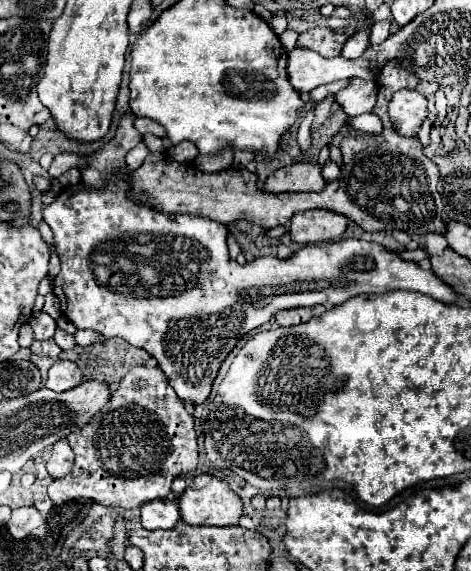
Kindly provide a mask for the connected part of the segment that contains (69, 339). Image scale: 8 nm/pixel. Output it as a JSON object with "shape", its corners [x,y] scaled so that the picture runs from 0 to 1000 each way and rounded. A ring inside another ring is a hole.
{"shape":[[[121,574],[121,581],[117,581],[113,595],[121,599],[121,606],[125,606],[130,613],[146,613],[146,609],[155,609],[155,606],[159,606],[159,592],[155,592],[151,585],[142,585],[142,581],[134,581],[134,578],[125,578],[125,574]]]}

